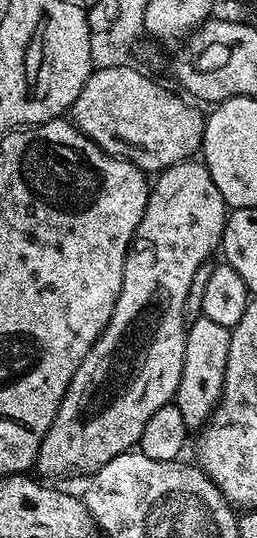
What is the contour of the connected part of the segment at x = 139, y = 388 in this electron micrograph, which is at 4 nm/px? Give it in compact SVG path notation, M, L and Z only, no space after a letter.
M201 161L177 162L175 166L161 171L157 178L158 183L153 183L144 216L126 253L124 280L116 308L112 308L112 316L104 332L88 356L84 356L80 368L76 368L64 400L38 449L36 470L43 479L54 480L50 478L62 478L65 474L89 476L108 464L108 460L133 451L144 432L144 424L148 424L160 408L175 401L180 376L184 372L188 325L184 304L188 300L188 288L196 270L209 263L212 258L210 253L219 249L228 207L224 196L220 196L220 188L216 188L216 180L212 180L208 168Z

